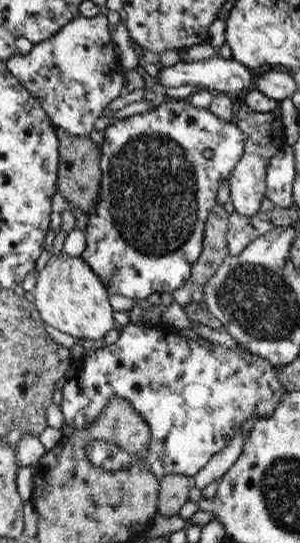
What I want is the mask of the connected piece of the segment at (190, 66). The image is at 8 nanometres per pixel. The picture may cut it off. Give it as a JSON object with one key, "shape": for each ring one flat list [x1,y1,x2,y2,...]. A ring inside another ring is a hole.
{"shape":[[213,56,197,62,180,61,177,64,162,67,159,71,159,83,166,87,179,87,180,85,194,85,207,88,213,93,225,93,233,97,241,97,255,86,255,75,250,67,231,58]]}

